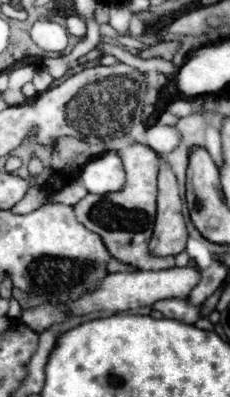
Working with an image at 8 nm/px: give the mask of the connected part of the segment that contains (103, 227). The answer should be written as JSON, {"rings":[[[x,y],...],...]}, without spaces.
{"rings":[[[130,144],[120,152],[126,172],[126,184],[118,192],[110,192],[104,196],[86,194],[78,204],[74,204],[74,212],[80,224],[88,230],[96,232],[112,258],[134,266],[138,270],[166,270],[172,266],[170,258],[154,256],[148,250],[148,242],[154,230],[156,216],[156,176],[158,176],[158,156],[152,148],[144,144]]]}

